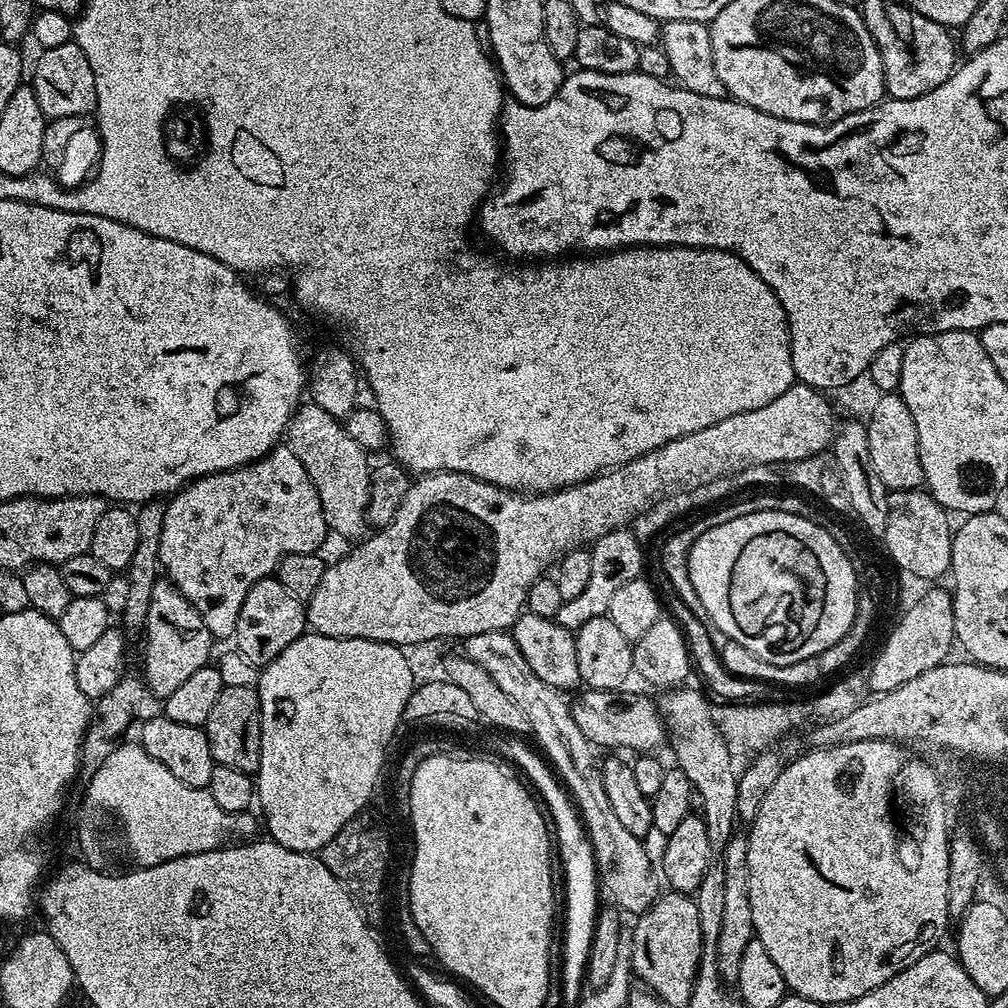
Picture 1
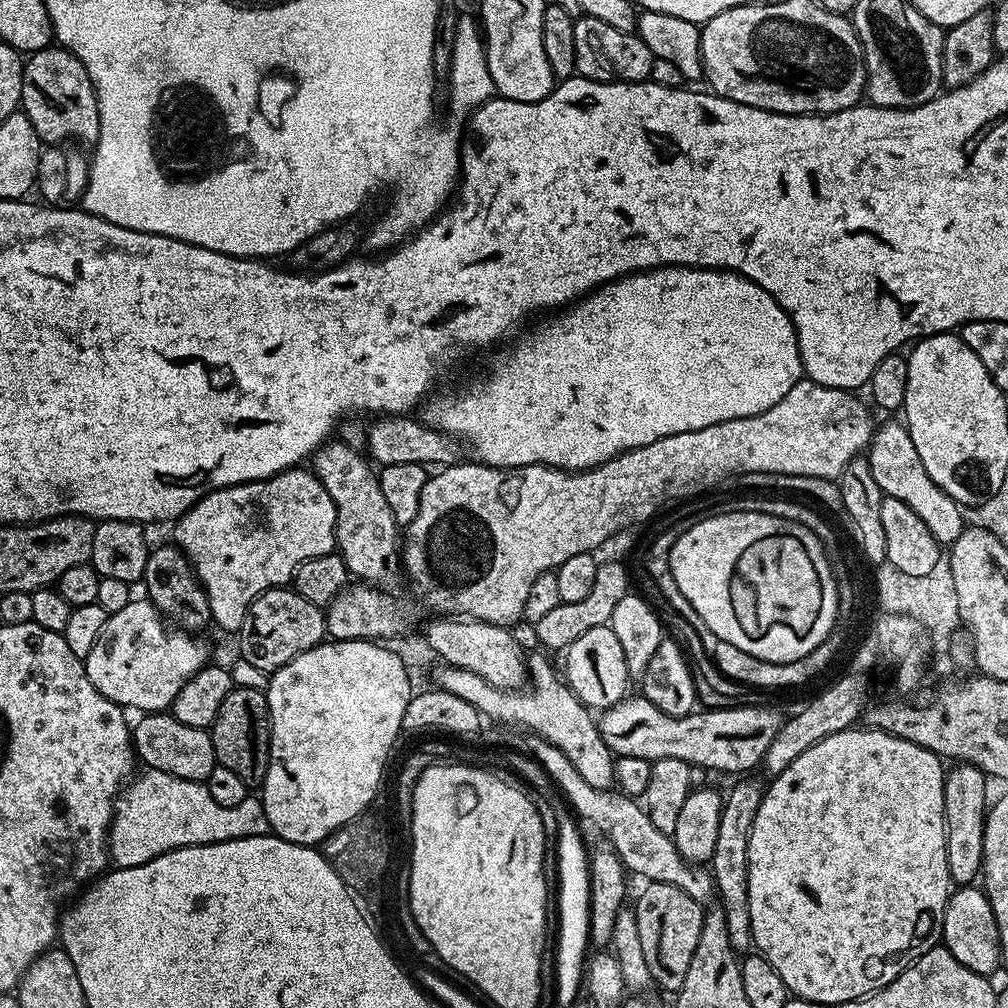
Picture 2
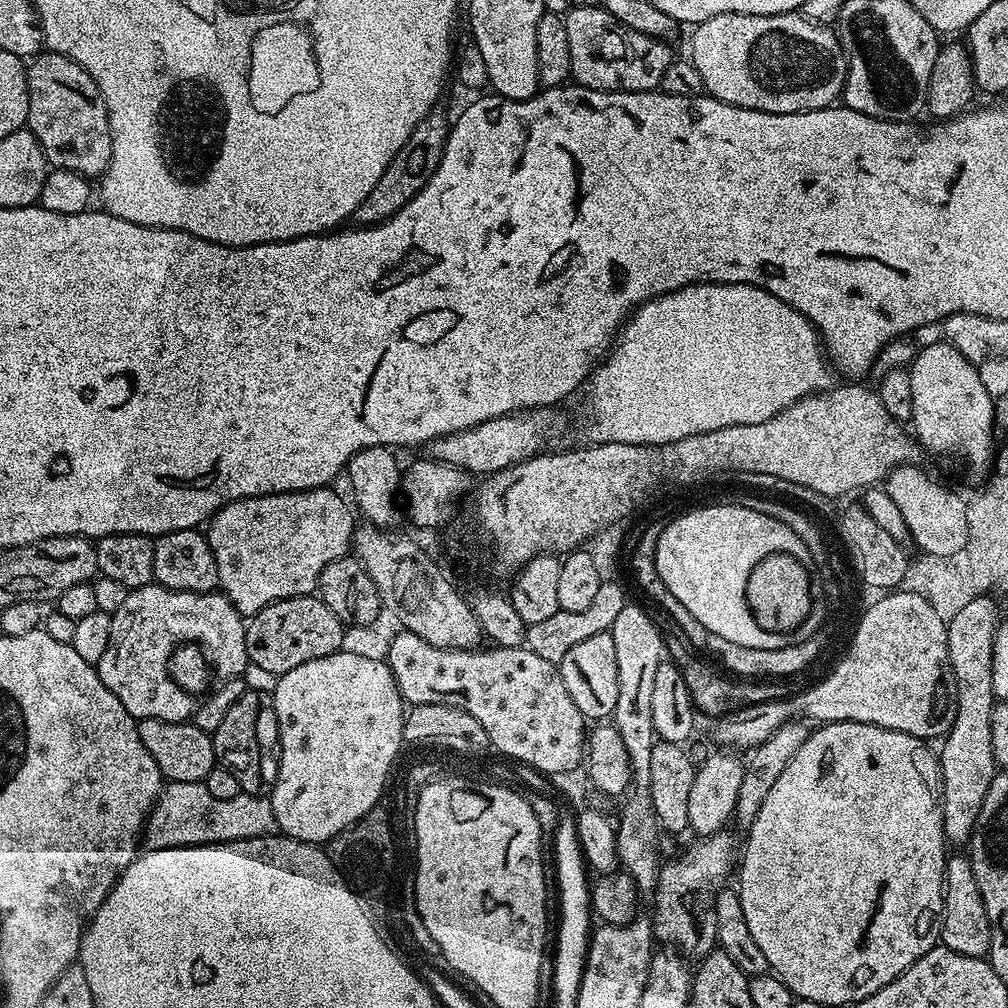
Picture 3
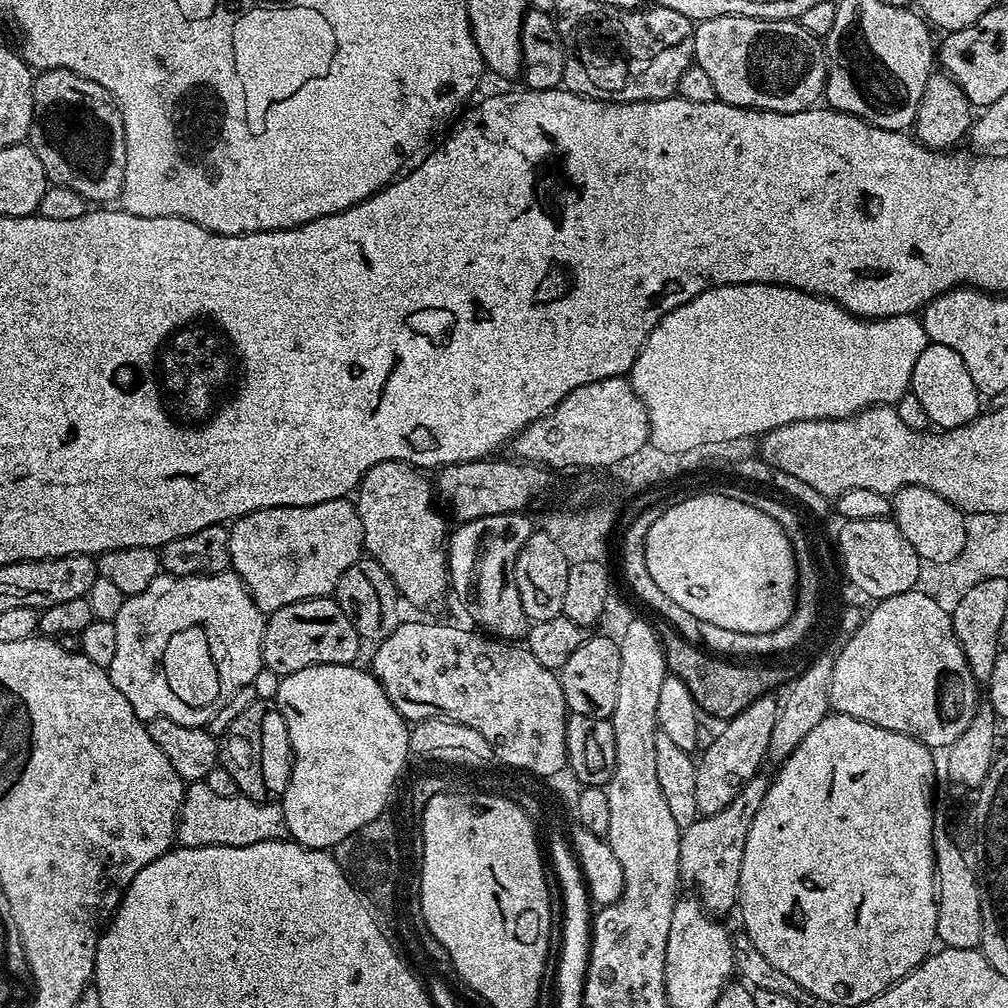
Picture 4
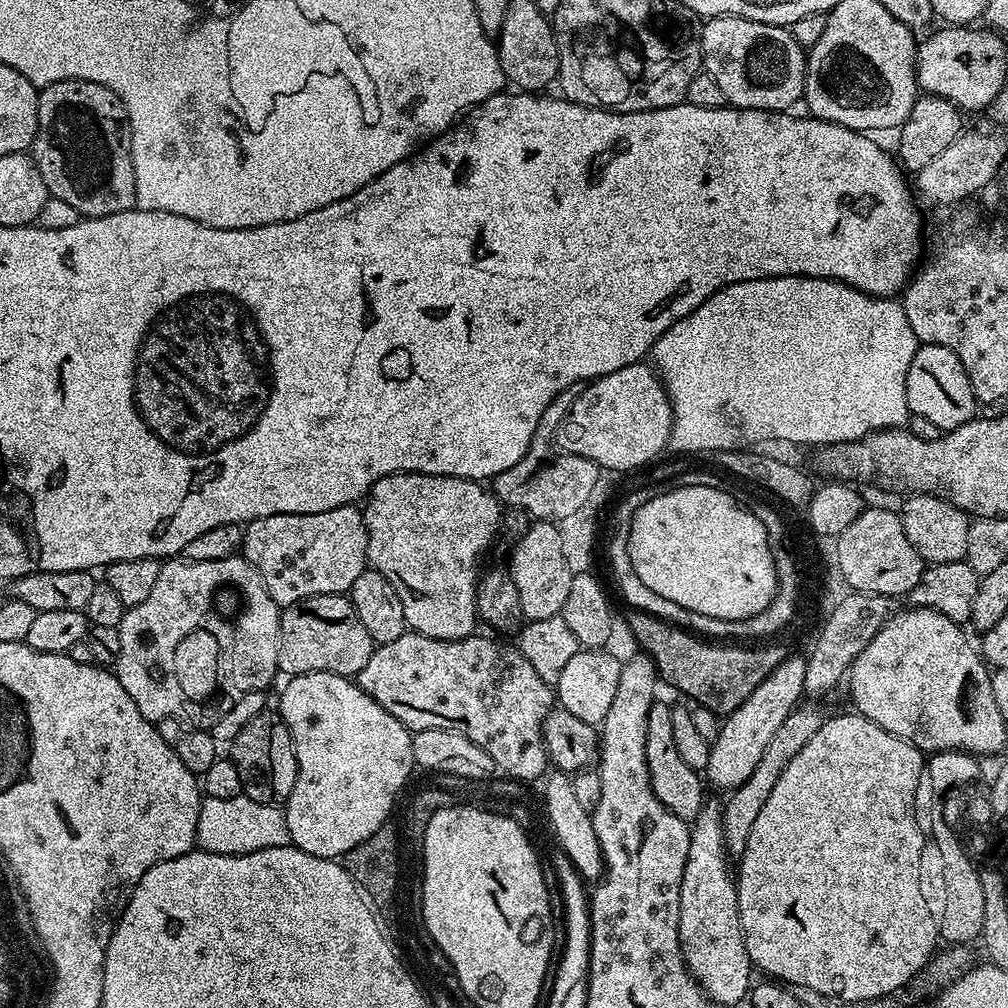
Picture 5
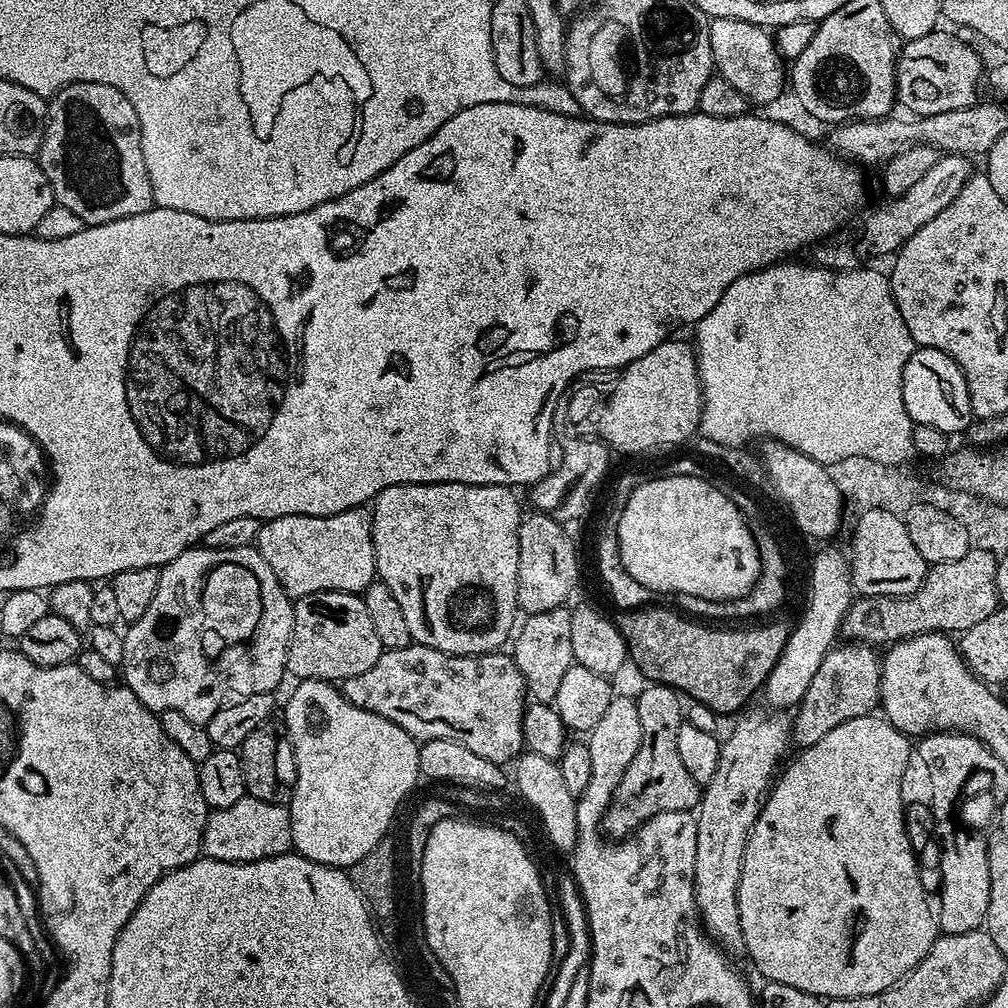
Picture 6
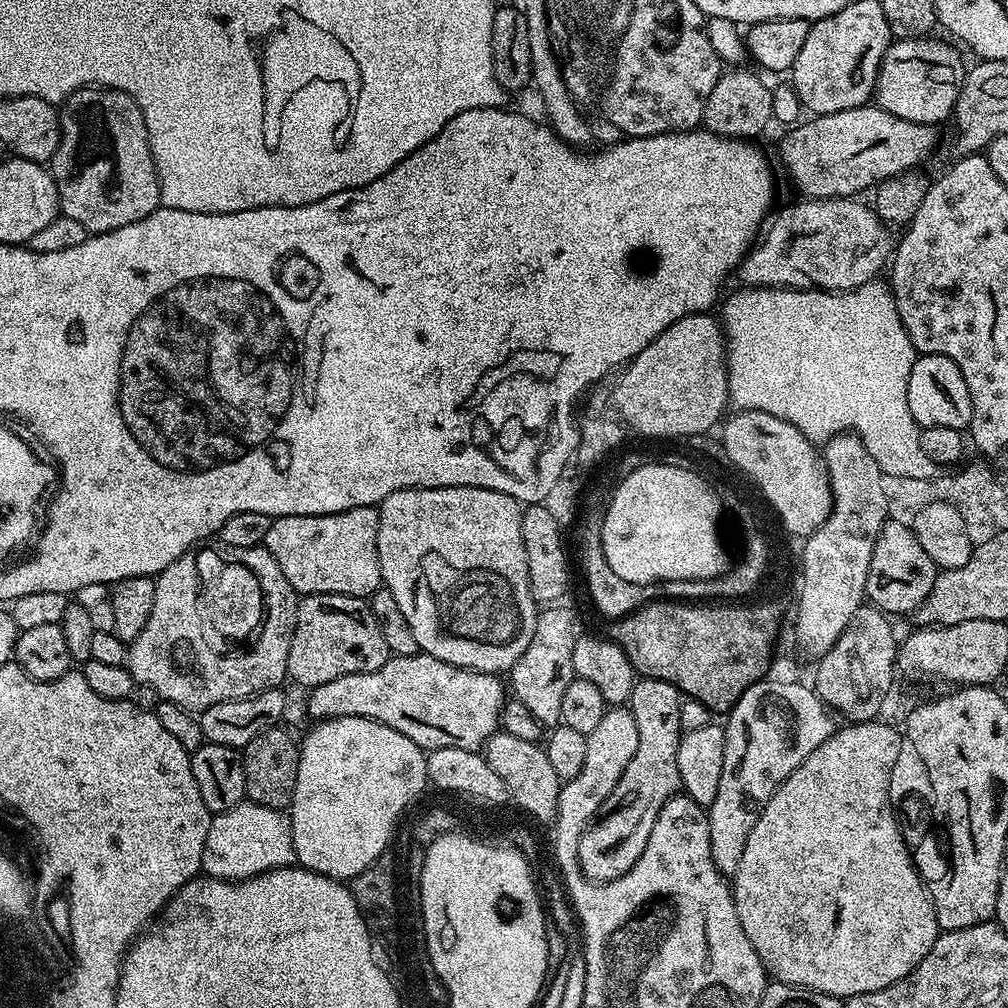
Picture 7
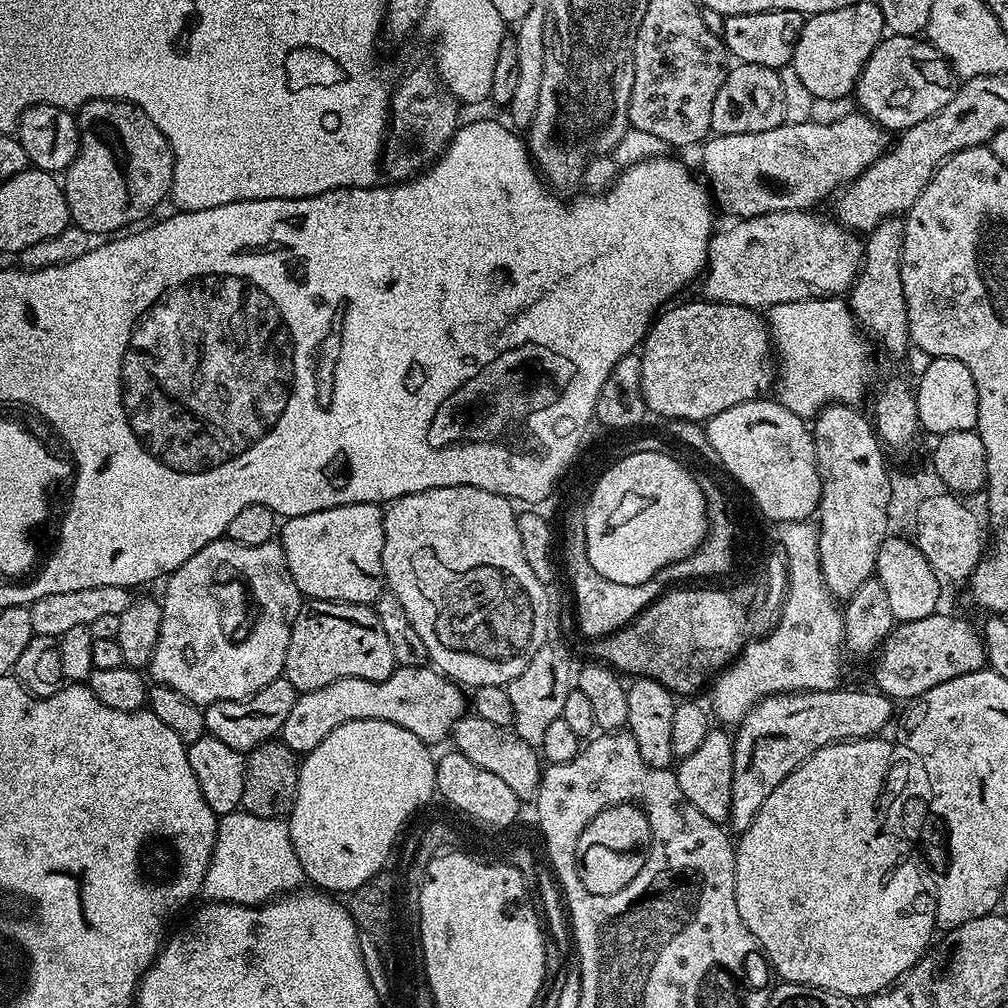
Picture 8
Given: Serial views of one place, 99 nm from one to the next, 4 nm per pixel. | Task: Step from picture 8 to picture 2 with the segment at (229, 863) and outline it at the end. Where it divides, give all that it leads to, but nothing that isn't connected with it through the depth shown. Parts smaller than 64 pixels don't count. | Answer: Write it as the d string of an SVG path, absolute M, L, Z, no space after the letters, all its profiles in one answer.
M153 768L144 770L144 773L138 776L116 797L112 824L108 827L108 855L111 863L117 868L142 866L162 854L179 848L189 848L195 844L217 844L238 838L269 835L264 801L257 797L255 800L255 795L249 794L245 800L238 802L238 806L222 806L219 802L214 802L214 798L210 798L207 783L174 778L174 774L166 774Z

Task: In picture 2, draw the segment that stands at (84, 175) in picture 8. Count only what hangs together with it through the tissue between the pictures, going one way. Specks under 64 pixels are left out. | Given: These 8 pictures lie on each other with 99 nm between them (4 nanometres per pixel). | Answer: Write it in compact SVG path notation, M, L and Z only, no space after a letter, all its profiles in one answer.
M46 47L24 60L20 103L45 145L60 146L63 140L77 140L92 146L100 138L98 98L90 74L86 74L86 66L78 62L73 52L62 47Z

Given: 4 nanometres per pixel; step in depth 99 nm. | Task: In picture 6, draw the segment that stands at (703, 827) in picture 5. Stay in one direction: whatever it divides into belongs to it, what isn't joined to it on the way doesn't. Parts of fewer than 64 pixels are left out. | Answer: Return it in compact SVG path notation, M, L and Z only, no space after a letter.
M784 710L767 711L756 712L753 716L741 715L739 717L741 720L733 726L732 733L726 738L723 737L718 770L714 770L714 778L710 778L710 782L703 785L696 816L698 851L694 854L694 894L696 895L698 920L705 933L711 936L728 954L736 951L739 953L744 947L736 895L740 881L740 863L744 860L748 836L752 832L753 822L764 809L764 801L768 799L774 777L781 767L780 756L786 755L792 744L793 717Z

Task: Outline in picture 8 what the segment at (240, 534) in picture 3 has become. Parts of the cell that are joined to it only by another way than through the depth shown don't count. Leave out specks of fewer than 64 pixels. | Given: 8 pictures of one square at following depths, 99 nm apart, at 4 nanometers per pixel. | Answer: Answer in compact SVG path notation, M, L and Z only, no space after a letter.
M351 504L350 506L338 506L330 510L318 510L314 514L302 514L290 516L283 521L278 532L278 542L286 554L286 564L294 582L298 586L301 597L308 600L336 600L339 604L367 604L375 605L377 598L386 591L384 583L384 571L382 570L382 542L384 541L384 512L379 504Z

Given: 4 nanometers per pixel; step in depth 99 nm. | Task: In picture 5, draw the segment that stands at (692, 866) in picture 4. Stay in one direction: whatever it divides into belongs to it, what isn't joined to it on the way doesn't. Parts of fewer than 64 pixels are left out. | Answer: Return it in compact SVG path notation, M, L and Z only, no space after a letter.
M801 703L786 718L786 722L782 722L778 730L774 730L774 738L770 738L770 746L766 746L758 766L754 766L754 774L750 774L750 778L742 782L742 786L731 789L729 796L732 797L722 806L724 839L729 853L743 853L746 842L750 838L750 830L754 830L754 818L758 818L758 810L766 806L766 798L770 798L770 790L774 790L778 778L782 778L782 770L786 770L786 766L790 766L790 758L794 758L794 754L798 754L798 750L802 750L802 746L806 746L806 742L810 742L814 734L818 734L825 719L825 713L820 713L814 705Z

